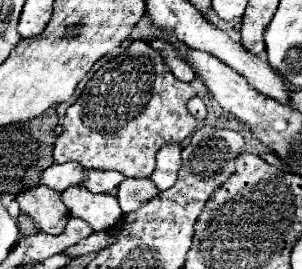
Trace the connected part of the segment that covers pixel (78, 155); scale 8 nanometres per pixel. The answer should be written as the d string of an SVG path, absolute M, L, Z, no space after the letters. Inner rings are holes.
M132 40L132 44L120 56L108 60L96 70L78 100L68 106L62 122L64 132L54 144L54 160L56 164L76 162L82 168L116 170L124 176L150 176L156 168L156 150L170 142L182 142L192 130L198 128L200 122L186 108L186 102L194 96L196 90L190 84L176 80L162 56L158 56L148 42Z

